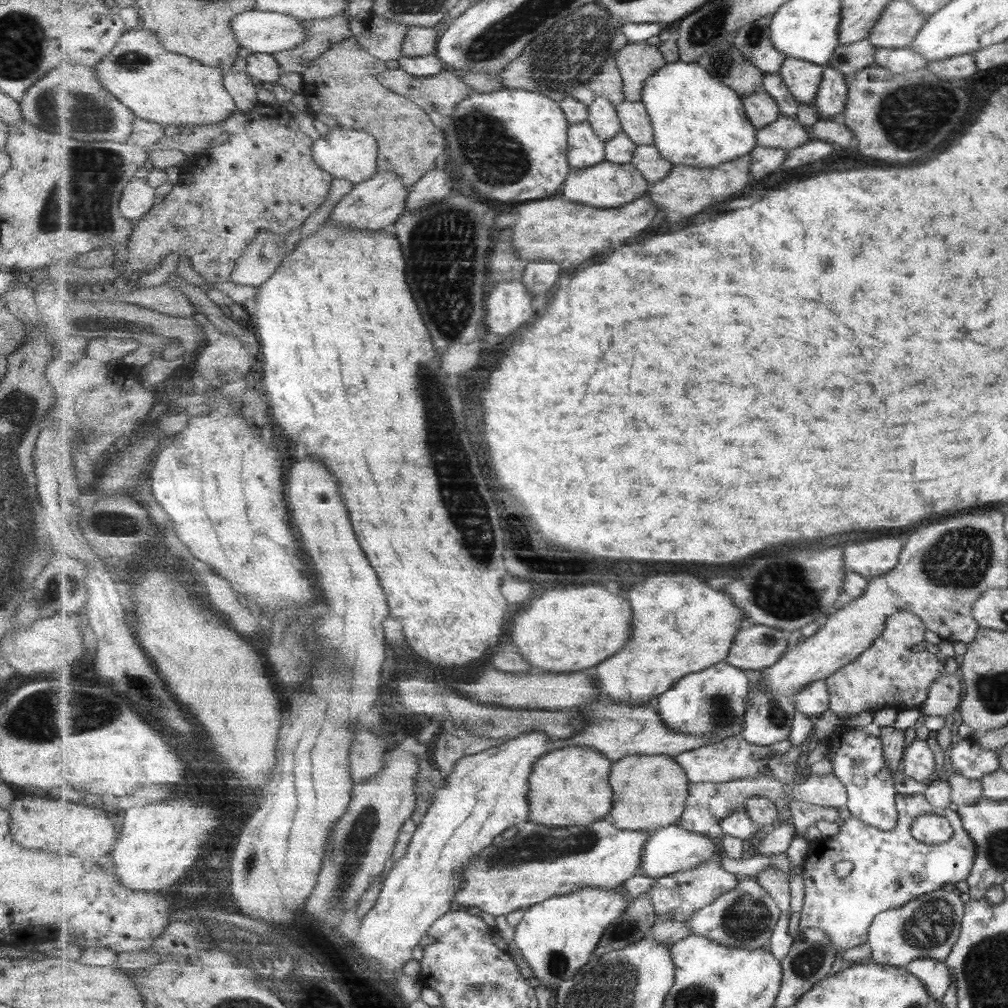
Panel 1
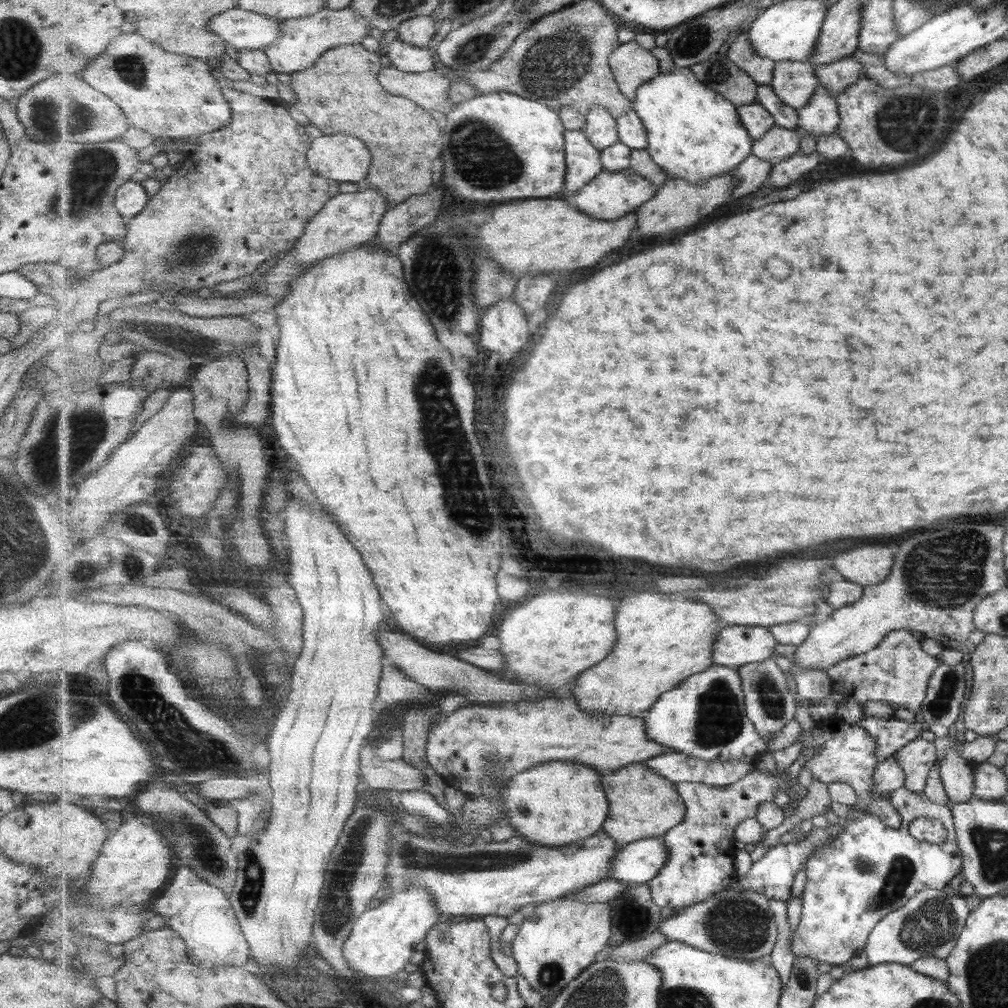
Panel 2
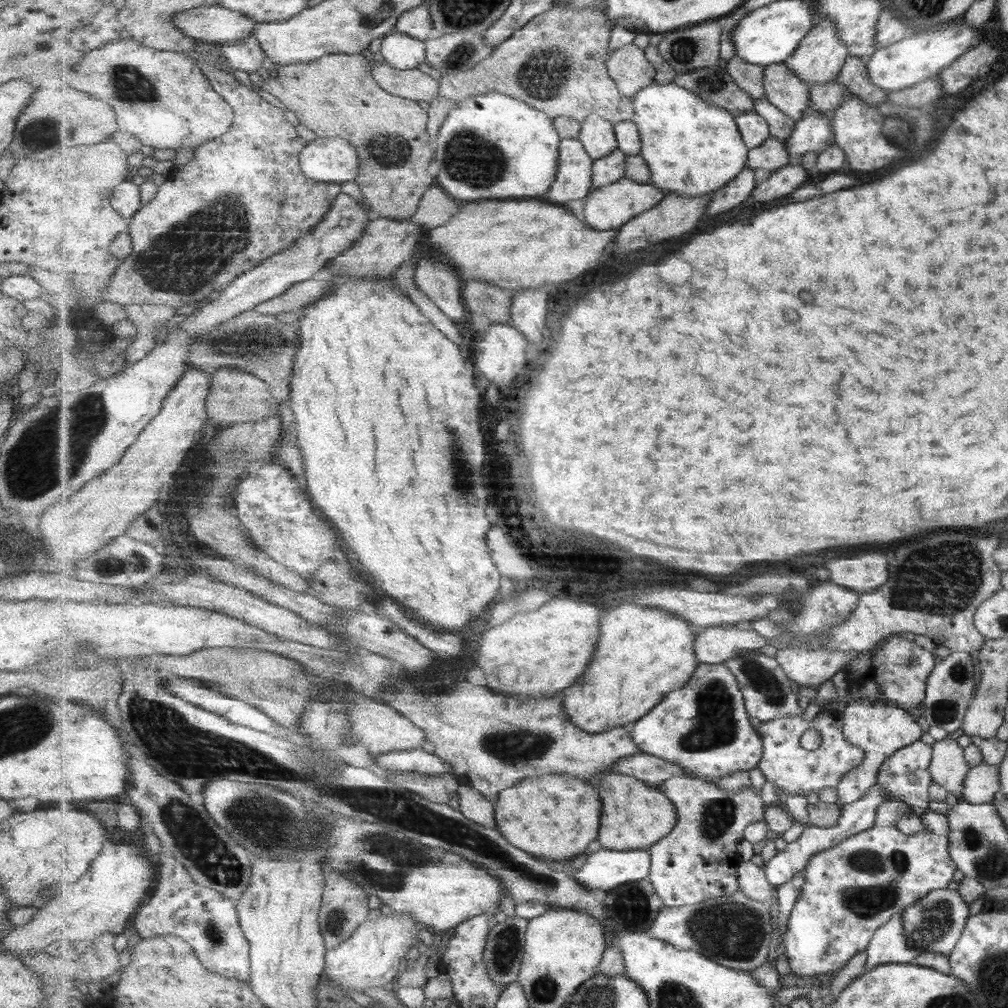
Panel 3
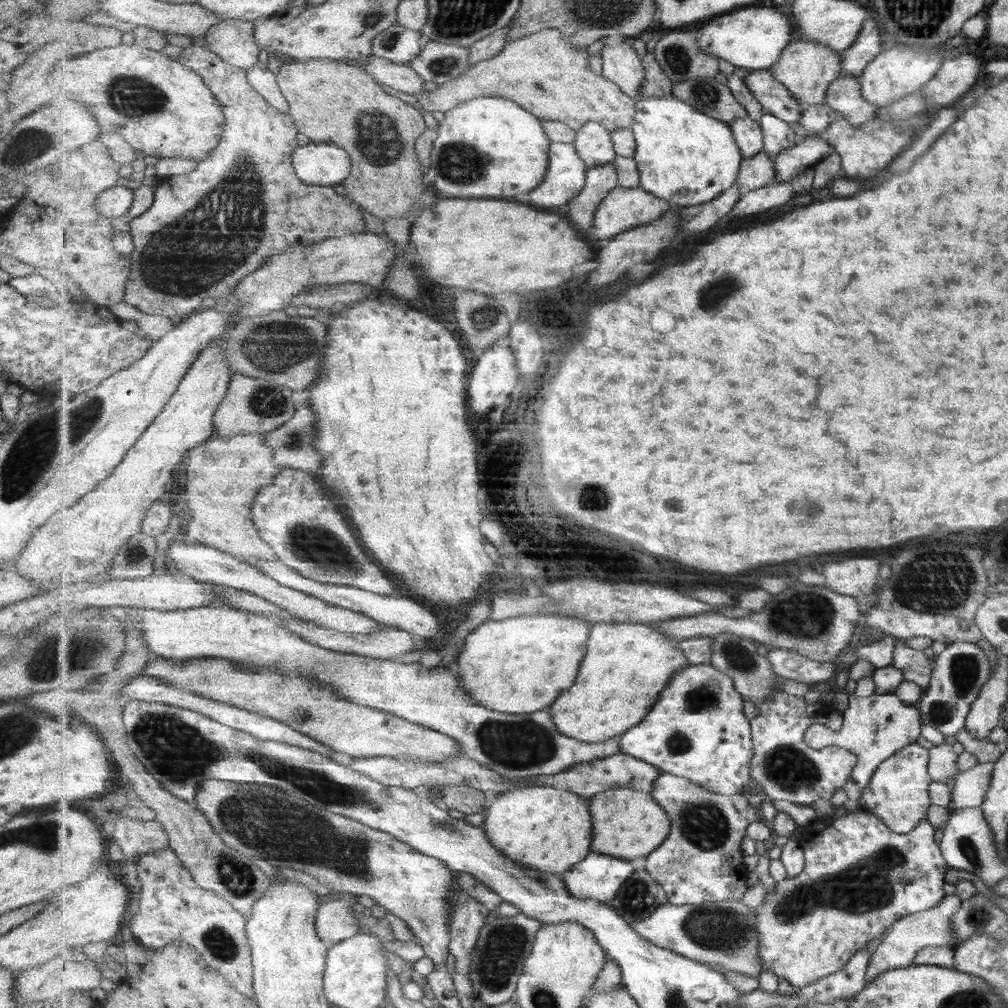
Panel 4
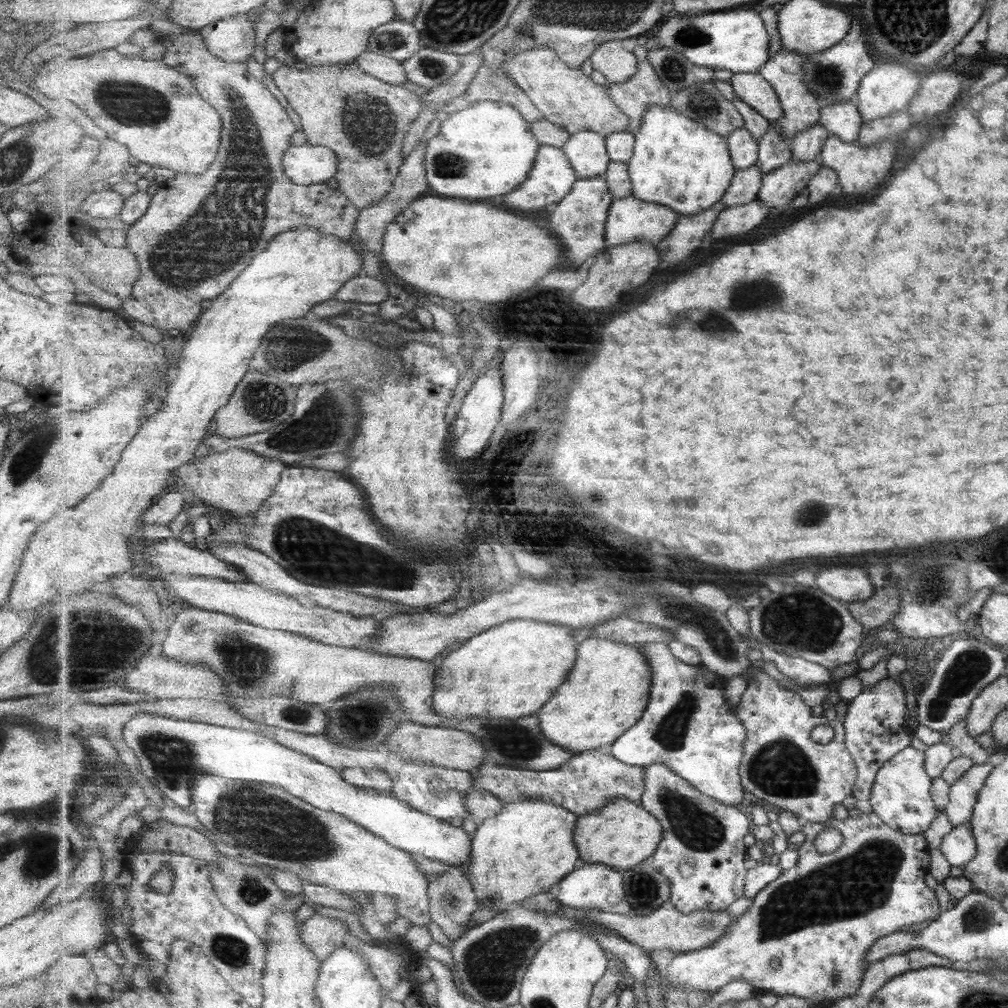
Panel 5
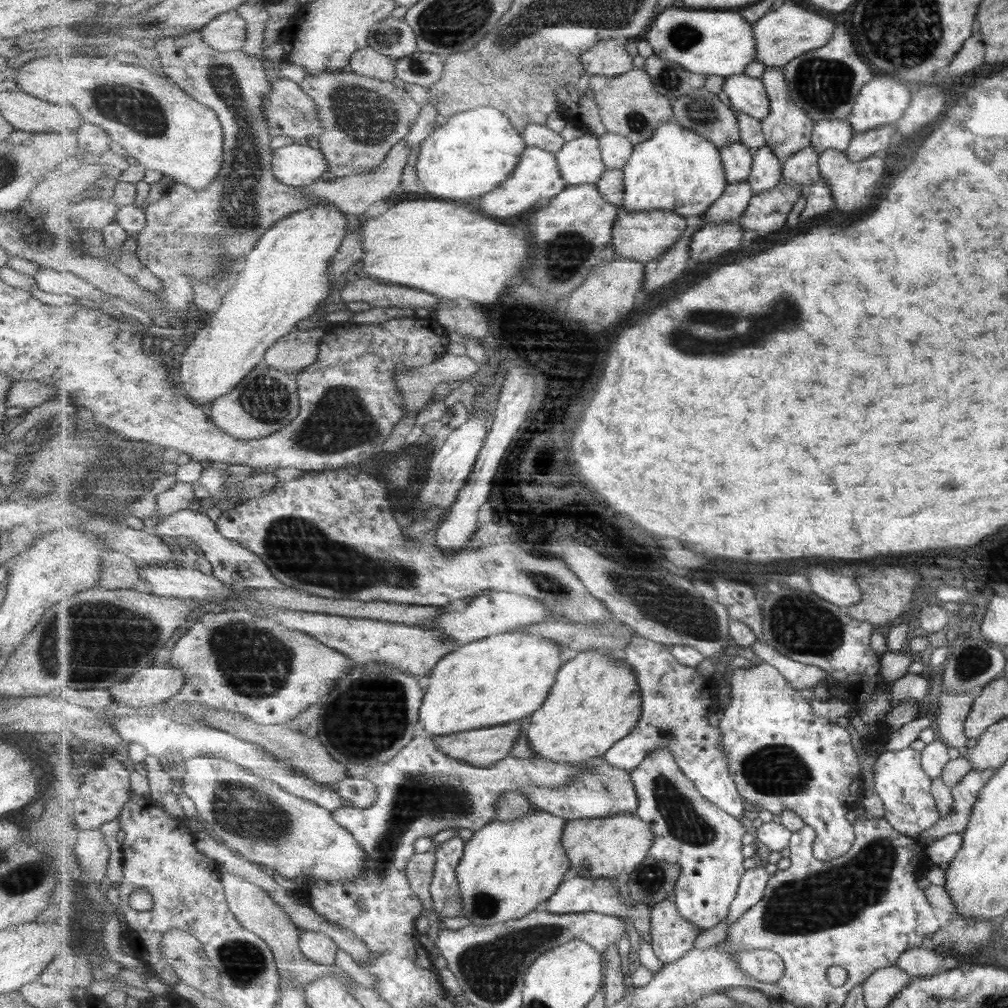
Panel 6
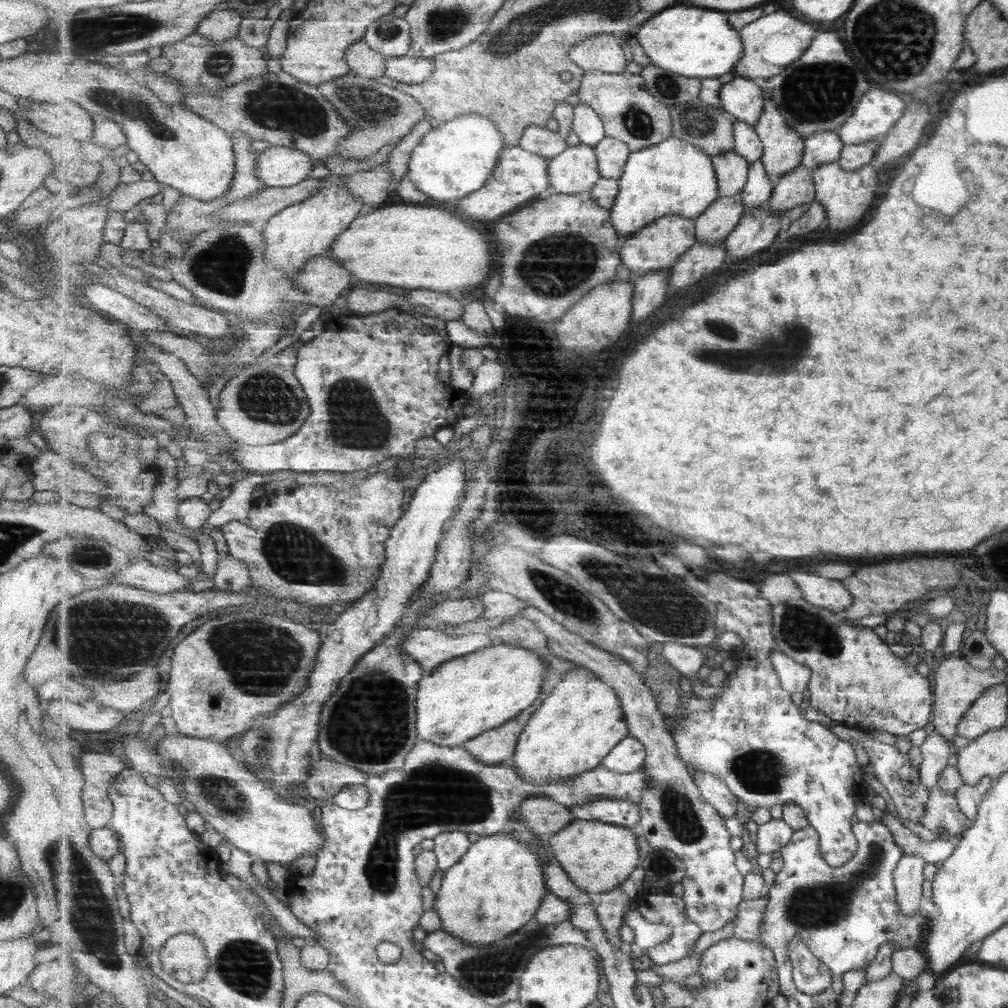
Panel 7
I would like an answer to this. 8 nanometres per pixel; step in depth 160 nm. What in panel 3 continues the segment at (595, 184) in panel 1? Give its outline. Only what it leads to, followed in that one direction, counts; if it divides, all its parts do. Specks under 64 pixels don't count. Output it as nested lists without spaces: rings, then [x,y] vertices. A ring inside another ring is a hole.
[[[626,176],[617,183],[593,187],[584,205],[586,222],[598,231],[621,228],[629,220],[655,208],[668,194],[667,190],[653,184],[641,184]]]

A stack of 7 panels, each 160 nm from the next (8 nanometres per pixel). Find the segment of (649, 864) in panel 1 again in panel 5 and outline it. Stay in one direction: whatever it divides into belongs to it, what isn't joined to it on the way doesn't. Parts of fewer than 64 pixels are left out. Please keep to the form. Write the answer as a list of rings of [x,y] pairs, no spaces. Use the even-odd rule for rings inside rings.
[[[581,862],[579,868],[561,880],[561,883],[555,883],[549,891],[570,910],[584,912],[597,908],[625,916],[637,915],[626,895],[624,874],[609,865]]]

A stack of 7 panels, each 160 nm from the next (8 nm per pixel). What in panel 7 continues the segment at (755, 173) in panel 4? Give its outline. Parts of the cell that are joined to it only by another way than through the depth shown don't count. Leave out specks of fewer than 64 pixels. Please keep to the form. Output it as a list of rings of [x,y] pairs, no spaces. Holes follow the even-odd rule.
[[[743,195],[720,196],[696,221],[696,240],[724,244],[745,213]]]

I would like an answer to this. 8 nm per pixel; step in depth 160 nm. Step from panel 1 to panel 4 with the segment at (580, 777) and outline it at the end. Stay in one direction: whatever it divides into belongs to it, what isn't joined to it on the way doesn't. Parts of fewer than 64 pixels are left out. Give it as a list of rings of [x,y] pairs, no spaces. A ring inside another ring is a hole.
[[[521,787],[498,794],[487,809],[483,827],[492,843],[511,860],[539,872],[562,876],[592,853],[594,834],[591,802],[561,788]]]

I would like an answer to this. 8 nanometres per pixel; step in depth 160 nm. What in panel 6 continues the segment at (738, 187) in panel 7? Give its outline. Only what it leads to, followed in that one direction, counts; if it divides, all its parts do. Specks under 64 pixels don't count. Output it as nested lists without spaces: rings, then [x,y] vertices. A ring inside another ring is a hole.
[[[733,142],[720,148],[728,184],[748,180],[752,175],[754,151],[742,142]]]

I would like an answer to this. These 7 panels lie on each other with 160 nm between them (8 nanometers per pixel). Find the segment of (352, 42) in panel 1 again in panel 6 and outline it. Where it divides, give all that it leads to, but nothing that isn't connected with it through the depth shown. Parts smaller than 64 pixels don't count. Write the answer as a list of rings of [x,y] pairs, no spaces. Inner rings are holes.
[[[352,70],[339,73],[307,73],[300,82],[301,88],[315,101],[324,126],[324,133],[318,137],[321,150],[330,166],[330,172],[337,177],[364,175],[376,171],[388,158],[389,151],[397,143],[403,143],[410,134],[412,126],[420,117],[422,106],[404,88],[397,88],[392,81],[384,81],[355,73]]]

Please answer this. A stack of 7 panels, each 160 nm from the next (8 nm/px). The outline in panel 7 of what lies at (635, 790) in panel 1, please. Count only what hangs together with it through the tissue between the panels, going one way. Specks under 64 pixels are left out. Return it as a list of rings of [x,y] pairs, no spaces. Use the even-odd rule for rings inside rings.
[[[576,819],[557,834],[546,837],[546,841],[570,880],[581,890],[590,894],[609,893],[641,865],[637,829],[601,820]]]

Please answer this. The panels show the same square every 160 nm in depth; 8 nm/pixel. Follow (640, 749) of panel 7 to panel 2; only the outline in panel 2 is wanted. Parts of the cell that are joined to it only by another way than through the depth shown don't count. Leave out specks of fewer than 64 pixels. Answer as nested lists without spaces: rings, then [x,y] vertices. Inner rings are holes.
[[[713,663],[707,671],[685,679],[673,690],[664,692],[644,714],[646,732],[659,745],[705,761],[732,759],[757,760],[767,750],[756,725],[749,720],[746,696],[738,669]]]

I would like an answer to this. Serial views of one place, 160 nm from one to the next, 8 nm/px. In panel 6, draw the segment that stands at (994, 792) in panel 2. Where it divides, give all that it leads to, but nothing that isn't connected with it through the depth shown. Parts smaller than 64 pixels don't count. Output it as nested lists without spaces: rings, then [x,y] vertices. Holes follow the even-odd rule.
[[[989,769],[981,772],[969,771],[961,781],[950,787],[952,804],[949,813],[939,817],[931,828],[913,838],[916,843],[924,848],[930,838],[938,839],[951,833],[961,833],[970,817],[971,808],[977,801],[980,788],[993,774],[994,770]]]

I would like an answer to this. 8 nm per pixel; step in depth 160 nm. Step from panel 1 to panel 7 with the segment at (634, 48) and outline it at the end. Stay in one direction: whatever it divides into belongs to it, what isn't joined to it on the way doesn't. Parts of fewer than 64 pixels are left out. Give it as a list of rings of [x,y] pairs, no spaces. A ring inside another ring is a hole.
[[[611,34],[589,37],[570,52],[571,62],[586,71],[624,73],[628,61],[621,45]]]

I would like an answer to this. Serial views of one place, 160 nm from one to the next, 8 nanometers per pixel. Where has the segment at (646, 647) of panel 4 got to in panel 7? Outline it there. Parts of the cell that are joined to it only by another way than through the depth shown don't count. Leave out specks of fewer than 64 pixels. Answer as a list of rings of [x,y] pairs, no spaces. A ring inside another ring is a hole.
[[[583,666],[549,686],[541,706],[529,719],[514,752],[513,769],[533,784],[567,782],[604,765],[604,759],[630,736],[628,719],[616,689]]]

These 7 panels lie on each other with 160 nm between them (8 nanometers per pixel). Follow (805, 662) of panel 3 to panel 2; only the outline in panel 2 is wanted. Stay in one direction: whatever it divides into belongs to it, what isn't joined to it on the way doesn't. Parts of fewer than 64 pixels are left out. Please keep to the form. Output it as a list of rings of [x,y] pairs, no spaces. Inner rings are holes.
[[[792,660],[792,667],[791,667],[791,674],[792,678],[796,682],[796,688],[797,688],[797,696],[800,698],[801,702],[807,703],[811,702],[811,700],[819,700],[821,698],[827,698],[831,697],[832,698],[832,678],[829,676],[829,673],[826,670],[823,669],[804,669],[803,667],[798,667],[797,665],[793,665]]]

